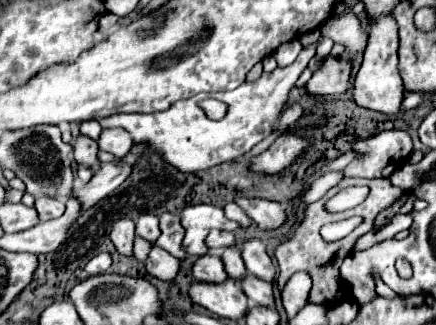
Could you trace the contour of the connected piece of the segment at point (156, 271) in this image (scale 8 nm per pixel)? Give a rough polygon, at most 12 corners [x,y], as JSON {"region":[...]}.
{"region":[[154,246],[146,272],[158,280],[174,282],[180,260]]}

